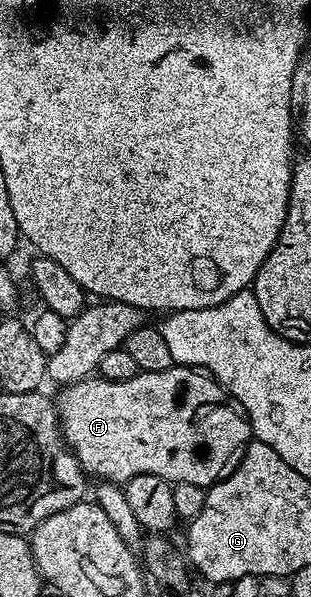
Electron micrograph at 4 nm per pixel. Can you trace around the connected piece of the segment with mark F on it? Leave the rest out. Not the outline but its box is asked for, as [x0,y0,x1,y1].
[55,365,251,489]

